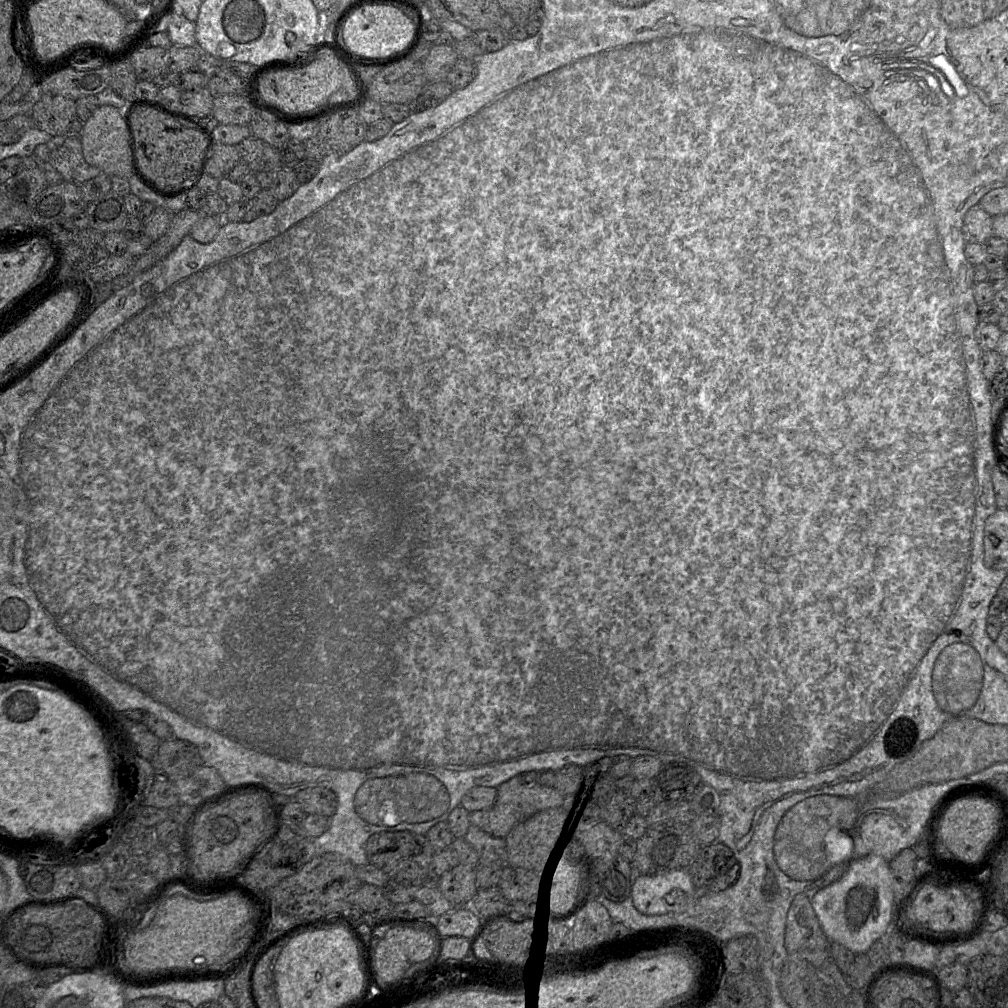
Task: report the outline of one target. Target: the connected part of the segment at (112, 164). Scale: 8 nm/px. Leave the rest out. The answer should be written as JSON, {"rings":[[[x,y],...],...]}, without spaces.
{"rings":[[[100,105],[91,117],[84,122],[80,139],[83,156],[88,164],[100,169],[102,173],[110,177],[130,178],[133,175],[132,158],[122,109],[112,105]]]}

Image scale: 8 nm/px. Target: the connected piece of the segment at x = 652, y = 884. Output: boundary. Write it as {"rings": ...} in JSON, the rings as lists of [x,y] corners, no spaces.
{"rings":[[[687,869],[656,875],[636,875],[631,897],[638,911],[646,915],[683,912],[708,890],[697,890]]]}

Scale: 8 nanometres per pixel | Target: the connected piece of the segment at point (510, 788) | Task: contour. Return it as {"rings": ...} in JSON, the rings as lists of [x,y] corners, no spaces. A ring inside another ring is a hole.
{"rings":[[[513,777],[503,782],[497,788],[494,804],[485,810],[469,812],[472,825],[497,838],[504,838],[519,822],[531,815],[548,808],[557,808],[561,804],[562,794],[553,787],[546,787],[537,783],[527,783],[521,777]]]}

